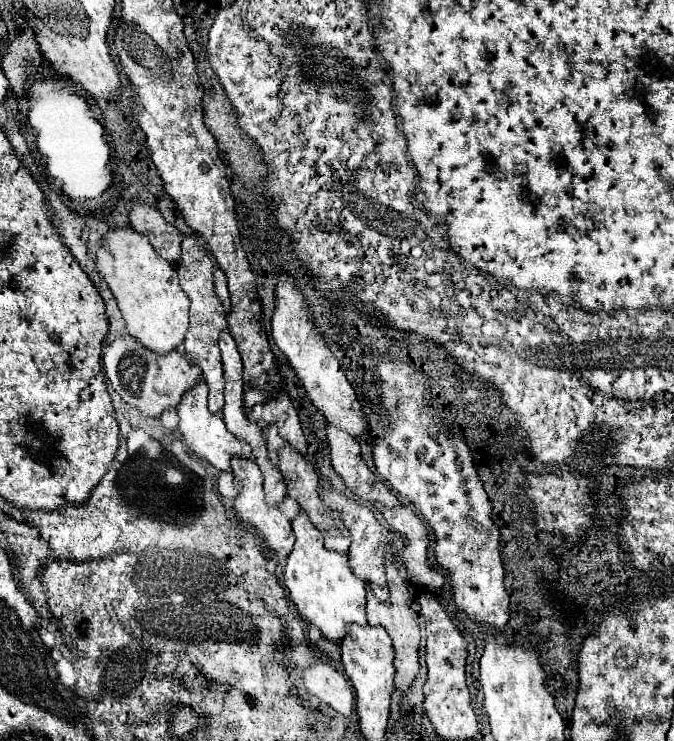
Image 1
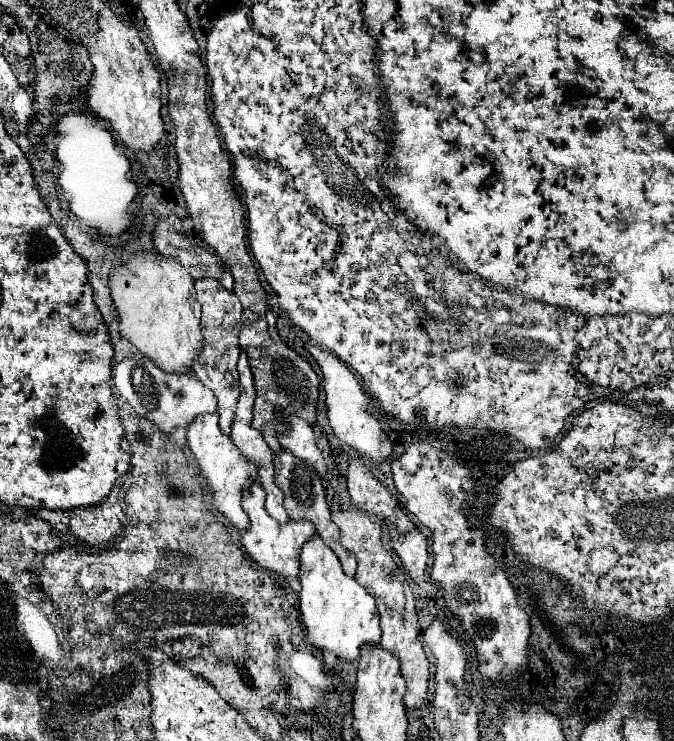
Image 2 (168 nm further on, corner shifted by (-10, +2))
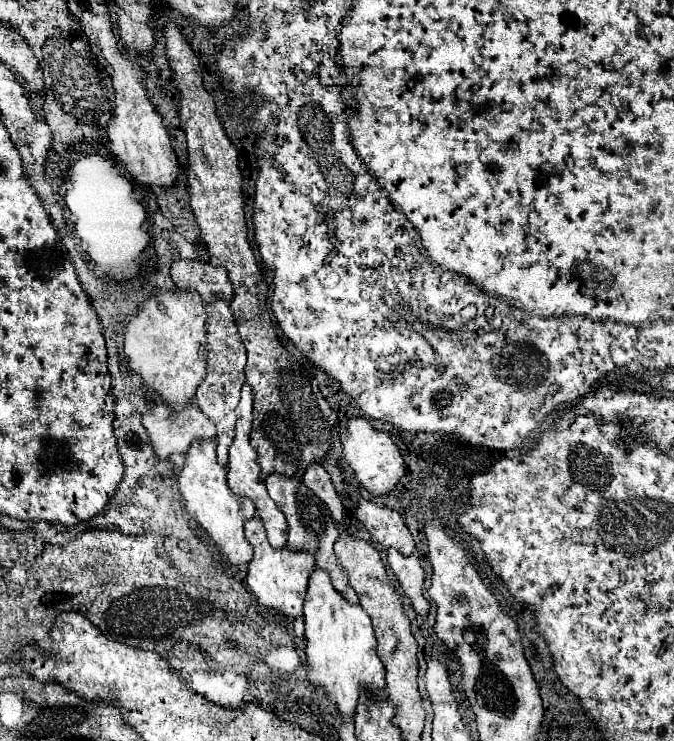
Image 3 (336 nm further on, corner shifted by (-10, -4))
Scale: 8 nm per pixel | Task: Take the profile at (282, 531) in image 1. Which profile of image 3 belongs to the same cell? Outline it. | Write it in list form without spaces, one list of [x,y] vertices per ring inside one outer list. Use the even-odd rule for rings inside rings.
[[[257,516],[253,520],[245,522],[245,538],[253,546],[253,558],[247,564],[247,586],[255,594],[257,602],[261,606],[275,608],[277,612],[281,612],[285,616],[291,616],[291,618],[299,616],[303,612],[307,580],[309,580],[311,570],[315,568],[315,558],[311,556],[311,552],[293,550],[289,546],[273,548],[267,542],[263,522]]]

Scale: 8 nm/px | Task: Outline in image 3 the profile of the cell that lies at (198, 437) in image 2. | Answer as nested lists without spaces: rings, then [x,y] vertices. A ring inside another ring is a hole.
[[[195,440],[187,452],[185,468],[179,474],[179,490],[185,498],[185,506],[189,514],[207,530],[209,538],[219,546],[221,556],[227,564],[247,564],[251,560],[253,548],[245,540],[243,522],[255,516],[255,504],[247,498],[235,496],[235,492],[227,484],[227,470],[217,462],[215,440]]]

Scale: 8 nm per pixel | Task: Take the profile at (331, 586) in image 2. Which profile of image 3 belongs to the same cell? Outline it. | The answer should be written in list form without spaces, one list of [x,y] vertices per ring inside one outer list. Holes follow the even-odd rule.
[[[315,566],[309,576],[305,596],[305,644],[307,644],[307,674],[309,680],[321,686],[337,704],[343,722],[353,720],[359,684],[379,694],[385,688],[385,666],[377,656],[377,640],[371,618],[361,604],[347,602],[333,586],[327,570]]]

